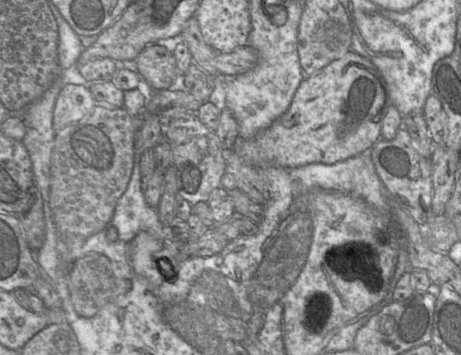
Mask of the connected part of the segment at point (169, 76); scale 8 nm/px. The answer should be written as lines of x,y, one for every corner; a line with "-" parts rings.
149,44
134,59
143,84
153,90
175,88
179,84
175,58
164,46

